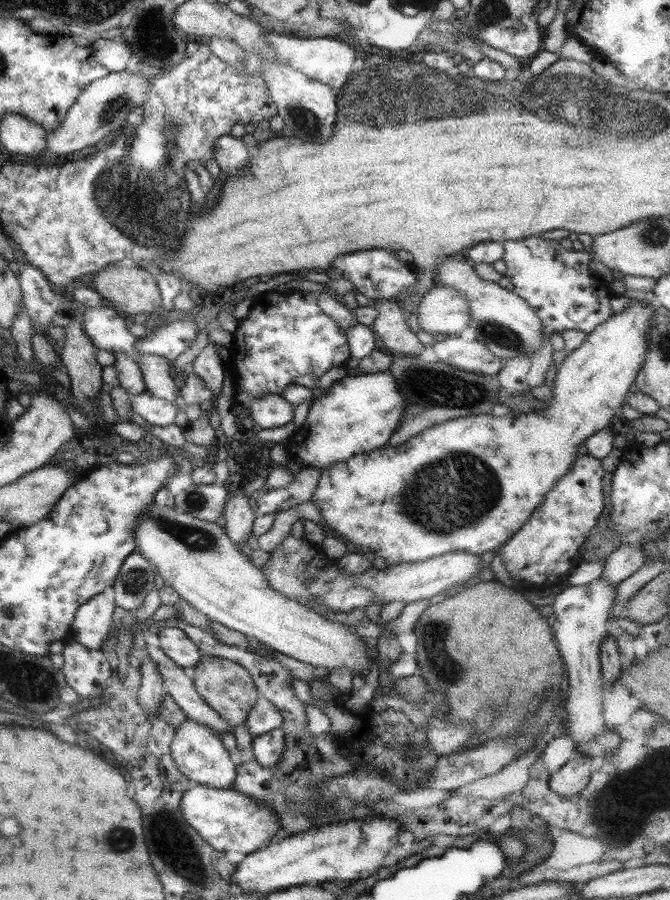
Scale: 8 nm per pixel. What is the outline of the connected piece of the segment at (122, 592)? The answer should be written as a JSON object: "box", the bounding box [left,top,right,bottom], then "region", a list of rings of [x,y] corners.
{"box":[112,551,156,616],"region":[[[137,551],[129,553],[123,559],[112,584],[115,606],[135,616],[135,610],[141,606],[143,598],[156,583],[156,568],[148,564]]]}

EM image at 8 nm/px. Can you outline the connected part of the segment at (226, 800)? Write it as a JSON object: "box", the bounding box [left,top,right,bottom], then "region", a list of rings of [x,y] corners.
{"box":[179,783,278,855],"region":[[[191,783],[182,792],[179,810],[183,820],[217,852],[233,850],[246,855],[257,849],[267,836],[277,832],[278,820],[268,806],[259,806],[252,798],[232,788],[209,788]]]}

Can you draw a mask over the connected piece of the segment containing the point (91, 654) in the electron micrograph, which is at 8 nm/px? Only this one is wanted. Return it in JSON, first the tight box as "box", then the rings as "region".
{"box":[60,641,112,699],"region":[[[74,641],[64,644],[60,654],[64,681],[77,697],[91,699],[101,695],[108,685],[112,669],[100,650],[87,650]]]}

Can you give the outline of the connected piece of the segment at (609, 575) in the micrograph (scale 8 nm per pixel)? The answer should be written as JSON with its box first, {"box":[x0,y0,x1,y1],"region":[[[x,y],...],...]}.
{"box":[601,544,644,586],"region":[[[641,544],[620,545],[606,558],[602,564],[601,580],[608,582],[610,586],[616,586],[628,576],[631,576],[643,564],[644,556]]]}

